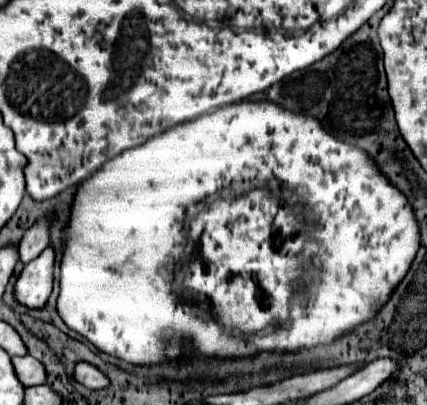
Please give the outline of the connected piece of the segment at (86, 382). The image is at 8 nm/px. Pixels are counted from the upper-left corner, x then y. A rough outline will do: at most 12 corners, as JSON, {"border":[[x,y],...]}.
{"border":[[78,363],[74,377],[90,389],[104,389],[110,379],[90,363]]}

